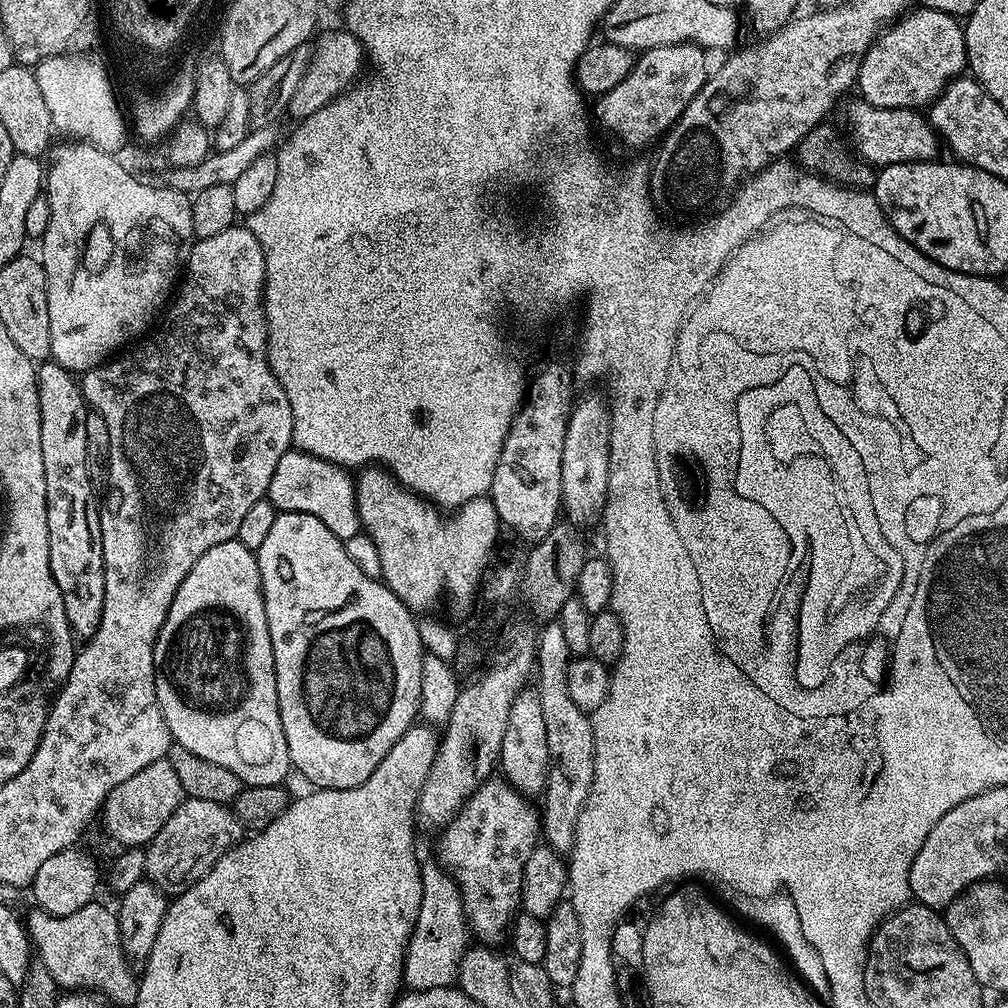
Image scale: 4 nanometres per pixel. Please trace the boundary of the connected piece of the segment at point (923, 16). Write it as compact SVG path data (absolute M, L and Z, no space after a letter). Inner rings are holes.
M936 8L911 9L891 26L885 27L875 42L868 47L867 54L860 63L858 77L859 95L868 103L879 108L915 108L917 110L931 105L932 101L943 92L947 84L961 75L960 71L968 68L964 25L957 17Z

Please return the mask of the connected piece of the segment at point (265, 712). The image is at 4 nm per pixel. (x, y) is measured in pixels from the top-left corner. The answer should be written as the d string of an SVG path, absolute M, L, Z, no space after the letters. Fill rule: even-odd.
M237 539L227 540L218 546L210 546L210 550L206 550L206 554L202 554L202 558L198 558L198 562L194 562L194 566L190 570L190 574L186 574L182 586L178 586L178 594L174 594L174 602L166 614L166 622L162 622L162 630L156 639L154 662L156 663L156 697L160 703L166 726L171 730L172 739L179 747L198 754L198 758L206 758L206 762L214 762L218 766L230 770L245 785L268 786L285 783L284 779L287 778L288 772L290 773L290 761L286 746L286 734L282 730L282 718L278 710L274 650L266 622L266 606L260 585L260 571L253 549L242 546Z

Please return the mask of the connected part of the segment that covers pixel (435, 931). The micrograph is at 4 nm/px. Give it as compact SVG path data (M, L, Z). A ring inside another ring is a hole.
M433 862L421 867L420 877L422 906L418 910L416 925L404 959L403 983L414 992L453 987L456 984L456 972L460 969L460 957L470 944L468 919L464 916L460 891L451 876L439 863Z

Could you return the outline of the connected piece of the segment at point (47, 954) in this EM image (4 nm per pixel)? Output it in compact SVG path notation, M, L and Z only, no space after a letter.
M99 902L87 904L82 910L74 910L72 914L65 916L55 916L50 912L45 912L39 906L33 907L33 909L33 912L26 916L28 934L35 953L53 975L56 985L64 990L102 987L108 980L108 955L112 952L112 939L117 939L118 936L115 915L111 911L108 913Z

